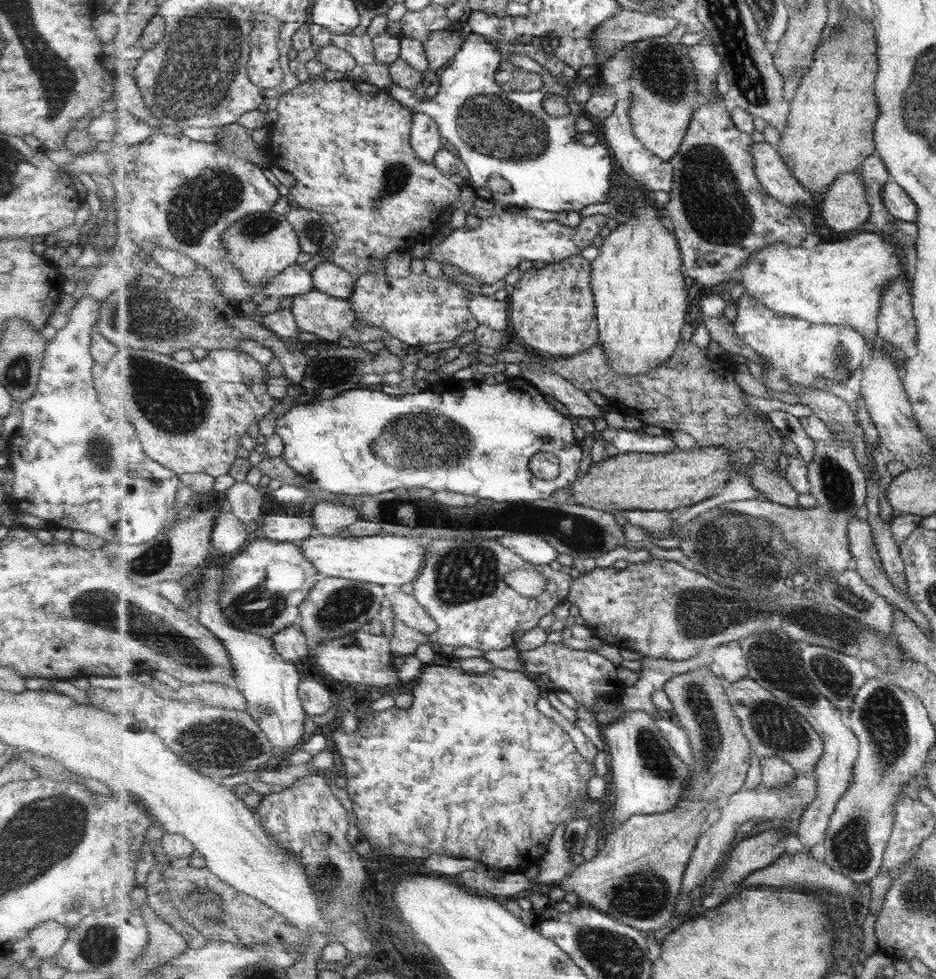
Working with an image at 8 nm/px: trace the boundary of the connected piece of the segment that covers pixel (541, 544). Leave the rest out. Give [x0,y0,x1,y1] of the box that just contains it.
[500,532,559,565]

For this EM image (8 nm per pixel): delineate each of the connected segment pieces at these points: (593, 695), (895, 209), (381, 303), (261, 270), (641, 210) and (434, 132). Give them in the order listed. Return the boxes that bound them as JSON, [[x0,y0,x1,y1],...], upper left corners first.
[[521,642,627,709],[882,180,919,223],[349,272,479,347],[222,211,303,286],[592,186,689,377],[411,112,443,164]]

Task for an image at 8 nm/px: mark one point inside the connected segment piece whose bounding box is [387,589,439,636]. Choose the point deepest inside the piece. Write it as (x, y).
(405, 606)

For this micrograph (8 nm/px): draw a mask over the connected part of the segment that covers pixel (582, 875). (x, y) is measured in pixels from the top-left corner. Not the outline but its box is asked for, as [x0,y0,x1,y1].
[542,658,754,932]

